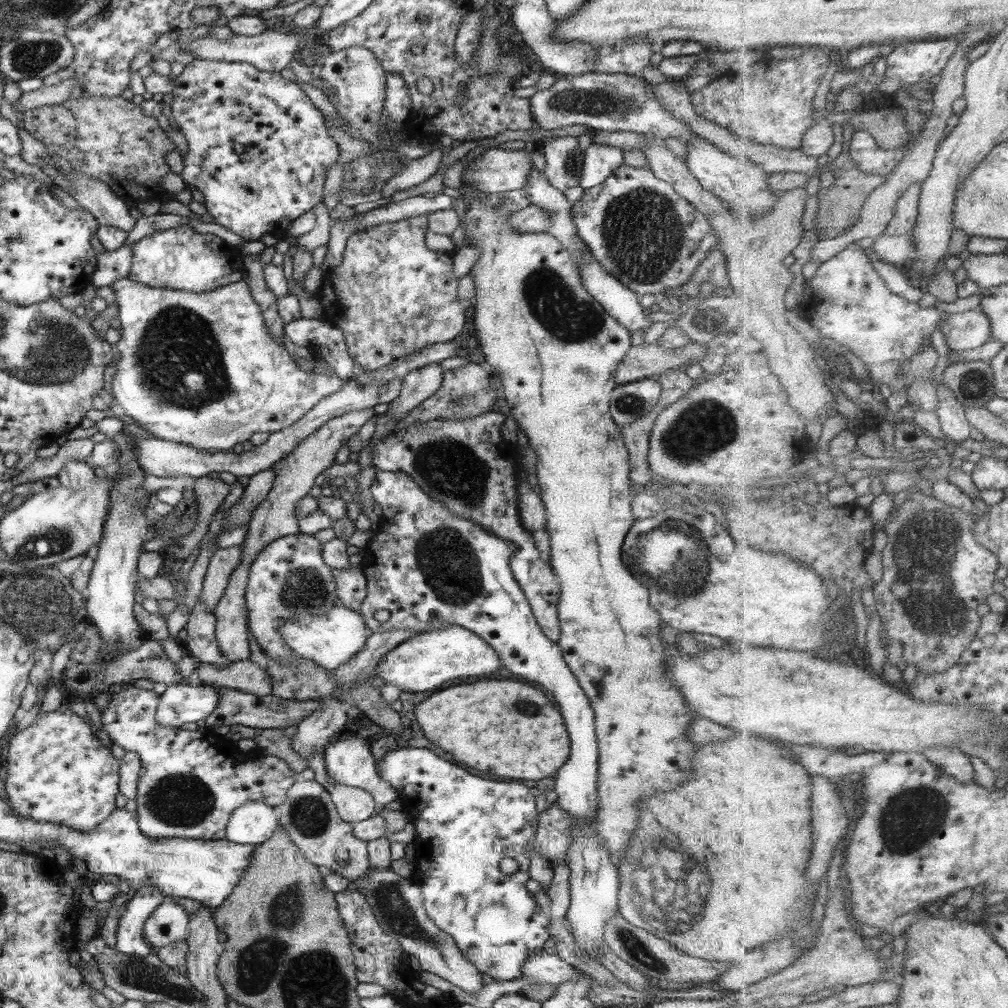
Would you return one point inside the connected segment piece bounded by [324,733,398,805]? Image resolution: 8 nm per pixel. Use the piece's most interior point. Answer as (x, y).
(348, 759)

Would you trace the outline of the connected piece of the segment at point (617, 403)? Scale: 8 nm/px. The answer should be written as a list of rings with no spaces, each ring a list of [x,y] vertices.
[[[657,377],[616,385],[609,406],[616,425],[622,428],[646,416],[658,403],[661,392],[662,387]]]

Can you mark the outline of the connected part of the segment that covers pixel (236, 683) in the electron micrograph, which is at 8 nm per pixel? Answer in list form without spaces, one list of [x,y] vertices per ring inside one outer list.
[[[250,659],[228,665],[199,663],[194,678],[201,684],[230,688],[260,697],[273,695],[272,677]]]

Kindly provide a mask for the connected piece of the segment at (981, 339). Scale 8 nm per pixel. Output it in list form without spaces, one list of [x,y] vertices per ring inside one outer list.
[[[980,308],[949,314],[939,325],[954,352],[978,348],[993,340],[992,319]]]

